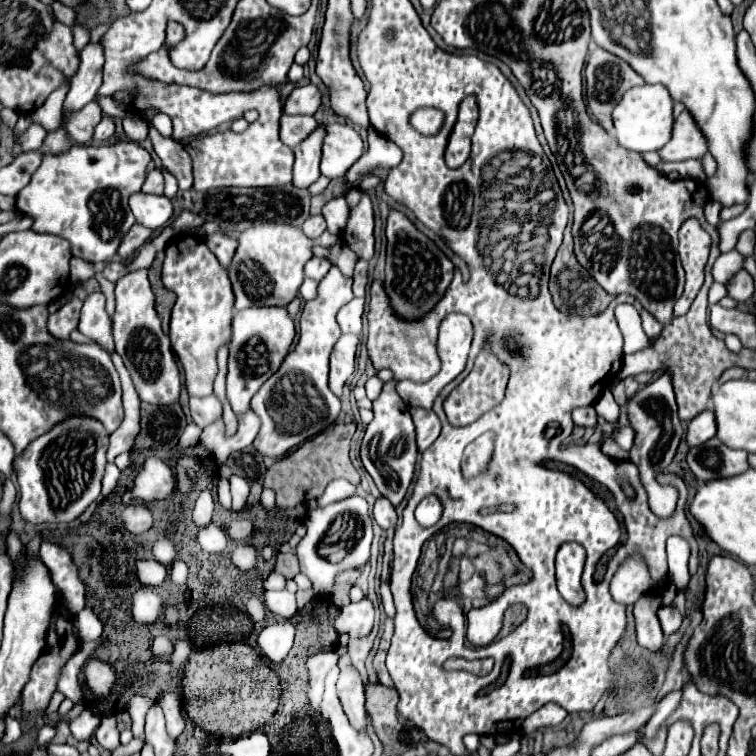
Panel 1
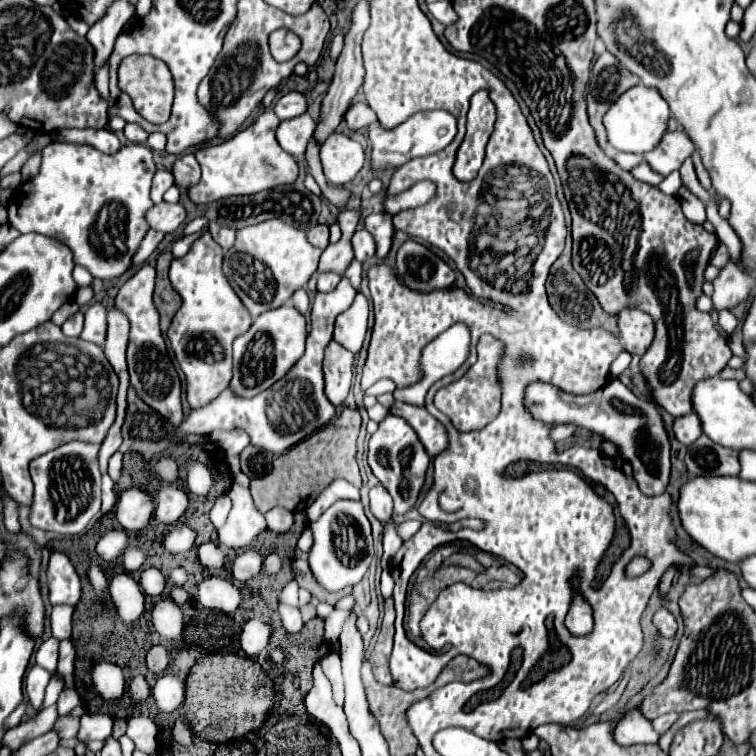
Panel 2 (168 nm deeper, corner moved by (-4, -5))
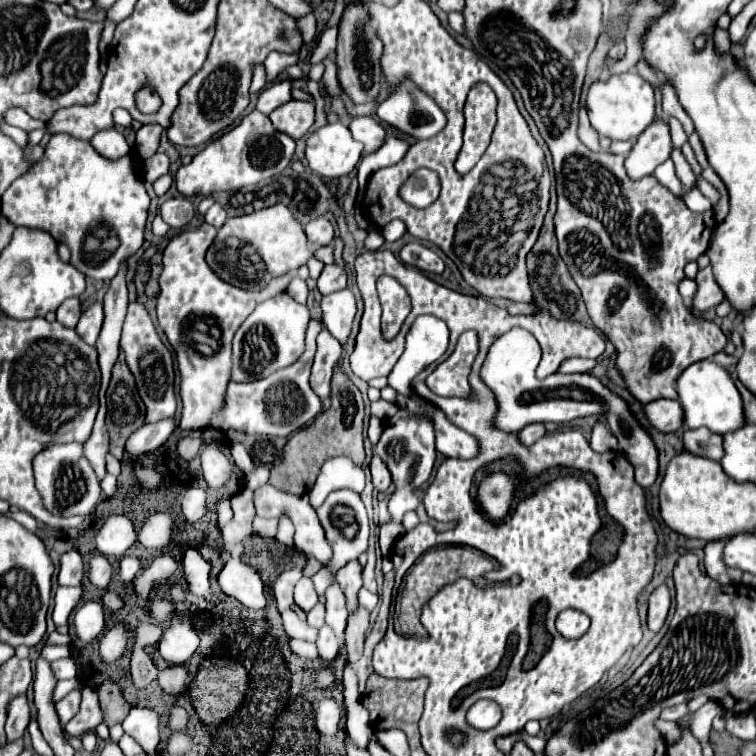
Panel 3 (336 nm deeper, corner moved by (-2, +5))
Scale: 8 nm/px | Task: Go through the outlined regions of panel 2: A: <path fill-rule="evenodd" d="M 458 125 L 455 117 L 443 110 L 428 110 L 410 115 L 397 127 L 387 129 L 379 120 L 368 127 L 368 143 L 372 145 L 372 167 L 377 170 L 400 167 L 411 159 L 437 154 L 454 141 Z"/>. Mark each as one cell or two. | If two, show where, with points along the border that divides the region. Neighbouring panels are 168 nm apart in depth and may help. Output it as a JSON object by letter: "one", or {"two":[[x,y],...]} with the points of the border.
{"A":"one"}

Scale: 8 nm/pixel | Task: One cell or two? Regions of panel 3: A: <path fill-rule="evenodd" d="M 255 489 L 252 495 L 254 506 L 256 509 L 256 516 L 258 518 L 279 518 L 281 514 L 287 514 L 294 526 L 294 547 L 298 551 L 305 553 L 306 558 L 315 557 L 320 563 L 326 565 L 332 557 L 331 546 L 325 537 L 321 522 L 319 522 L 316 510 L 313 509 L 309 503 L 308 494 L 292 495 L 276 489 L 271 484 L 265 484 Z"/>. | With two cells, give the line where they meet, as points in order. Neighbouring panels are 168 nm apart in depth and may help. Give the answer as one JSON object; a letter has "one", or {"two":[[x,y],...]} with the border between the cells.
{"A":"one"}

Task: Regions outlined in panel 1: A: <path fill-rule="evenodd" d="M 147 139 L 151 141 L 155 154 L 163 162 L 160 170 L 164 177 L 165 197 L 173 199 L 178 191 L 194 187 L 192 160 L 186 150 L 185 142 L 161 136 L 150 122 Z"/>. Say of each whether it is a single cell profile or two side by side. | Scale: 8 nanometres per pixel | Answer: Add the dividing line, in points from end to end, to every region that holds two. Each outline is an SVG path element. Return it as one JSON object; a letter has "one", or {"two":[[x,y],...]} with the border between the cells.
{"A":{"two":[[163,167],[176,180],[178,190]]}}

